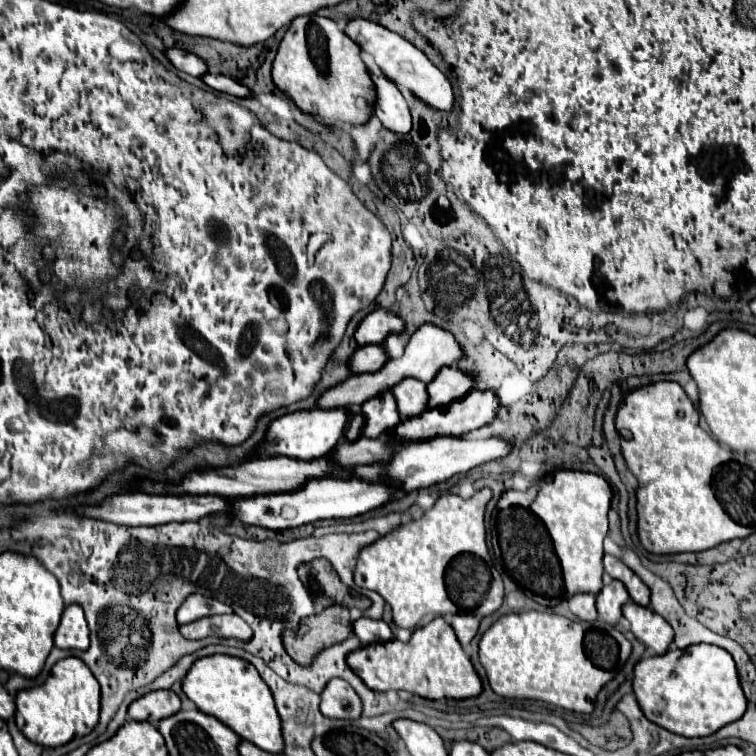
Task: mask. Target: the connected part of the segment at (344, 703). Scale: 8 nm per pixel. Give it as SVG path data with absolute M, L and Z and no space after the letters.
M334 678L322 690L320 710L328 718L348 720L348 718L360 718L362 704L360 704L358 694L354 692L354 688L348 682Z

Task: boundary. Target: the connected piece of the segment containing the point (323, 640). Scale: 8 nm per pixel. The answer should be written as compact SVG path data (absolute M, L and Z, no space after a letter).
M334 604L324 608L320 614L304 618L296 632L282 636L282 644L294 662L310 664L318 650L342 642L350 632L352 622L348 608Z

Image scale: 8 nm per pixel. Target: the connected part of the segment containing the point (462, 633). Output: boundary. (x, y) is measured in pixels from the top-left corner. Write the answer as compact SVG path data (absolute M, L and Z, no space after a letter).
M466 614L452 616L452 628L462 646L470 644L470 640L474 638L474 634L478 630L478 624L480 624L480 618L476 618L476 616L466 616Z

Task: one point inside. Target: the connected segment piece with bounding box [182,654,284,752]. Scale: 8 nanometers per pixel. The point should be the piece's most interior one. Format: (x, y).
(228, 688)

